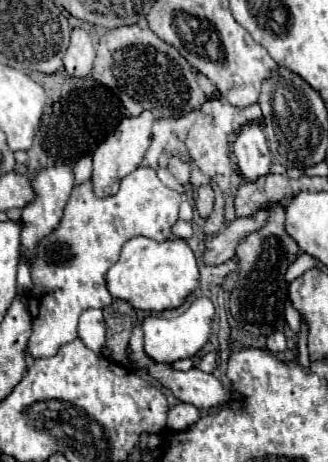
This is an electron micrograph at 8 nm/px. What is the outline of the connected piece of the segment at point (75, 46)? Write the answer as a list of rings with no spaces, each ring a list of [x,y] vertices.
[[[75,27],[71,31],[69,49],[63,57],[65,71],[73,77],[87,77],[91,73],[93,61],[95,61],[95,49],[93,49],[93,41],[89,33],[85,29]]]

